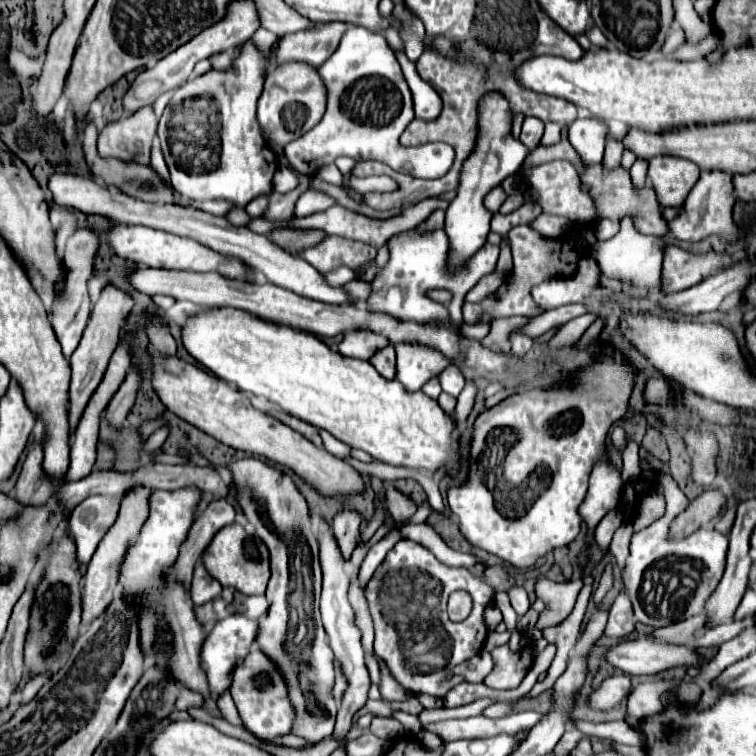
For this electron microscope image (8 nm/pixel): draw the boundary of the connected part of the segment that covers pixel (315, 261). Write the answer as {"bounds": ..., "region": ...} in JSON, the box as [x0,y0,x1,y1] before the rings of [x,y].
{"bounds":[294,236,374,274],"region":[[[326,236],[322,242],[296,252],[294,256],[304,258],[318,272],[328,274],[340,266],[346,266],[354,272],[362,270],[370,260],[374,260],[374,246],[364,242],[332,242],[332,236]]]}

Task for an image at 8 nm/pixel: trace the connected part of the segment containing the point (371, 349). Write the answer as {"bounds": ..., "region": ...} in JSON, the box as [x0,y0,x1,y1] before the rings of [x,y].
{"bounds":[338,330,388,360],"region":[[[358,330],[358,332],[346,332],[344,340],[338,344],[338,352],[356,358],[356,360],[370,360],[376,350],[388,346],[388,340],[384,336],[378,336],[374,332]]]}

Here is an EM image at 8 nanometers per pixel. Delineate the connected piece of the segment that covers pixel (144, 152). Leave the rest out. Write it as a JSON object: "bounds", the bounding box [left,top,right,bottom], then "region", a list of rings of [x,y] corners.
{"bounds":[98,106,158,164],"region":[[[152,106],[110,122],[98,134],[98,154],[104,158],[114,156],[122,160],[142,160],[142,164],[148,164],[156,124],[158,118],[154,116]]]}

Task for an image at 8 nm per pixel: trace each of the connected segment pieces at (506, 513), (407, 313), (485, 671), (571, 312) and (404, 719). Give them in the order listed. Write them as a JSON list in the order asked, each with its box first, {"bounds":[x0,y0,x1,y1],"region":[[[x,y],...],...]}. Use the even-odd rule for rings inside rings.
[{"bounds":[448,354,632,568],"region":[[[606,354],[580,372],[578,384],[572,390],[560,388],[512,394],[482,412],[474,422],[468,454],[468,478],[464,484],[448,488],[448,506],[452,514],[458,516],[458,526],[464,538],[472,546],[486,550],[516,568],[530,568],[548,552],[568,546],[580,534],[582,516],[578,514],[578,508],[586,498],[590,472],[596,462],[606,458],[604,444],[608,428],[624,416],[632,382],[632,368]],[[538,484],[550,486],[540,490]]]},{"bounds":[368,230,500,340],"region":[[[414,230],[400,232],[390,238],[390,262],[384,272],[372,282],[372,294],[368,298],[368,310],[386,312],[406,322],[426,322],[448,326],[464,336],[472,336],[482,340],[490,326],[488,324],[466,324],[463,322],[462,305],[468,290],[486,274],[494,272],[496,260],[500,254],[499,246],[486,243],[470,260],[466,260],[458,270],[450,266],[450,242],[444,230],[436,230],[430,234],[418,234]],[[446,289],[453,294],[448,308],[444,304],[428,302],[424,296],[426,290]]]},{"bounds":[458,651,494,682],"region":[[[481,651],[478,656],[474,656],[470,662],[466,662],[466,666],[458,666],[460,674],[466,678],[466,682],[482,682],[494,668],[494,660],[487,651]]]},{"bounds":[522,304,586,338],"region":[[[582,304],[560,306],[560,308],[554,308],[554,310],[548,310],[548,312],[536,316],[530,324],[526,324],[526,326],[522,328],[522,332],[528,334],[528,336],[532,336],[532,338],[538,338],[538,336],[546,334],[546,332],[552,330],[552,328],[564,326],[568,320],[572,320],[572,318],[584,314],[584,312],[586,312],[586,308],[584,308]]]},{"bounds":[394,712,421,734],"region":[[[394,712],[394,718],[402,722],[407,732],[418,734],[421,731],[421,723],[418,716],[406,712]]]}]

